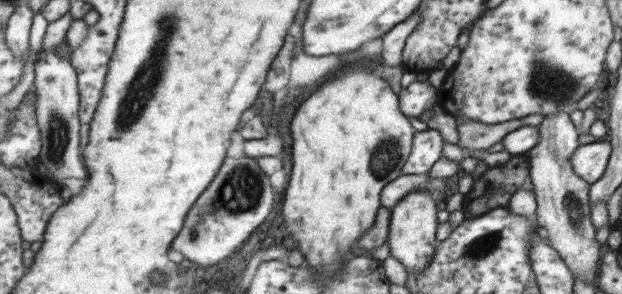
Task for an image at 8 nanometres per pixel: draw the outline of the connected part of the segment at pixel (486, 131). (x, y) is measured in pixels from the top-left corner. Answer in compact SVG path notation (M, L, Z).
M514 118L506 122L489 125L478 121L458 121L457 130L459 134L458 146L468 150L488 150L496 142L500 142L513 130L524 126L520 118Z

